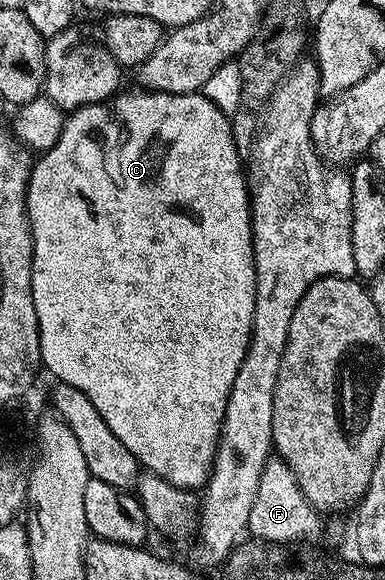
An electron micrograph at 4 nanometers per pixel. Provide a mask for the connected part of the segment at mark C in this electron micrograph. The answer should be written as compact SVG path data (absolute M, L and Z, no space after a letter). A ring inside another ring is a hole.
M123 89L123 90L120 90L120 91L119 91L119 92L118 92L118 93L116 93L116 94L114 94L114 95L112 95L112 96L111 96L111 98L110 98L110 99L106 99L106 100L105 100L105 102L104 102L104 103L94 103L94 104L93 104L93 105L89 105L89 106L88 106L88 107L78 107L78 108L77 108L77 109L76 109L76 111L73 111L73 112L70 112L70 114L68 114L68 115L67 115L67 116L66 116L66 118L64 118L64 121L63 121L63 128L62 128L62 129L61 129L61 137L57 137L57 141L56 141L56 142L55 142L55 144L54 144L54 145L52 145L52 146L51 146L51 148L50 148L50 149L49 149L49 150L47 150L47 151L45 151L45 152L42 152L42 154L40 154L40 155L39 155L39 156L38 156L38 158L36 158L36 159L35 159L35 160L34 160L34 163L33 163L33 166L32 166L32 168L31 168L31 176L30 176L30 177L29 177L29 181L28 181L28 182L27 182L27 216L28 216L28 217L29 217L29 221L30 221L30 222L31 222L31 236L32 236L32 237L33 237L33 309L37 309L37 325L38 325L38 326L39 326L39 340L40 340L40 341L41 341L41 363L42 363L42 366L43 366L43 367L44 367L44 368L46 368L46 370L47 370L47 367L48 367L48 369L49 369L49 370L51 370L51 371L52 371L52 373L53 373L53 374L55 374L55 375L56 375L56 376L55 376L55 377L54 377L54 378L55 378L55 379L56 379L56 380L58 380L58 382L60 382L60 383L68 383L68 384L69 384L69 385L73 385L73 386L74 386L74 387L76 387L76 388L77 388L77 389L81 389L81 393L85 393L85 397L89 397L89 401L93 401L93 405L94 405L94 407L96 407L96 408L97 408L97 413L101 413L101 417L105 417L105 425L109 425L109 429L113 429L113 434L114 434L114 435L116 435L116 436L117 436L117 438L118 438L118 439L120 439L120 440L121 440L121 445L125 445L125 449L129 449L129 453L133 453L133 457L134 457L134 458L135 458L135 460L136 460L136 461L138 461L138 462L139 462L139 465L140 465L140 468L143 468L143 469L146 469L146 470L147 470L147 471L148 471L148 472L150 472L150 474L152 474L152 475L156 475L156 476L157 476L157 477L161 477L161 478L162 478L162 479L164 479L164 480L165 480L165 481L169 481L169 482L170 482L170 483L171 483L171 484L173 484L173 486L175 486L175 487L181 487L181 488L184 488L184 489L192 489L192 488L191 488L191 487L196 487L196 489L199 489L199 488L202 488L202 487L203 487L203 486L204 486L204 484L206 484L206 482L207 482L207 479L208 479L208 477L209 477L209 476L210 476L210 475L211 475L211 464L212 464L212 463L214 463L214 461L215 461L215 449L216 449L216 447L218 447L218 445L219 445L219 431L220 431L220 429L222 429L222 428L223 428L223 418L224 418L224 417L225 417L225 409L226 409L226 408L227 408L227 398L228 398L228 397L229 397L229 393L230 393L230 392L231 392L231 390L232 390L232 389L233 389L233 381L234 381L234 380L235 380L235 378L236 378L236 377L237 377L237 369L241 369L241 361L242 361L242 360L243 360L243 358L244 358L244 357L246 357L246 356L247 356L247 346L248 346L248 345L249 345L249 344L250 344L250 343L251 343L251 326L252 326L252 325L253 325L253 313L254 313L254 312L255 312L255 294L256 294L256 293L257 293L257 281L256 281L256 280L255 280L255 250L254 250L254 249L253 249L253 245L252 245L252 244L251 244L251 197L250 197L250 194L249 194L249 179L248 179L248 176L247 176L247 175L246 175L246 174L245 174L245 163L244 163L244 160L243 160L243 159L242 159L242 158L241 158L241 156L240 156L240 154L239 154L239 150L238 150L238 149L237 149L237 145L236 145L236 144L235 144L235 142L234 142L234 141L233 141L233 133L232 133L232 132L231 132L231 124L232 124L232 120L231 120L231 119L230 119L230 118L229 118L229 116L227 116L227 114L225 114L225 112L224 112L224 111L222 111L222 110L221 110L221 109L217 109L217 105L213 105L213 101L209 101L209 100L208 100L208 99L207 99L207 97L206 97L206 95L204 95L204 94L202 94L202 93L196 93L196 94L194 94L194 95L170 95L170 94L169 94L169 93L165 93L165 92L164 92L164 91L149 91L149 90L146 90L146 89L134 89L134 90L135 90L135 91L126 91L126 89Z

